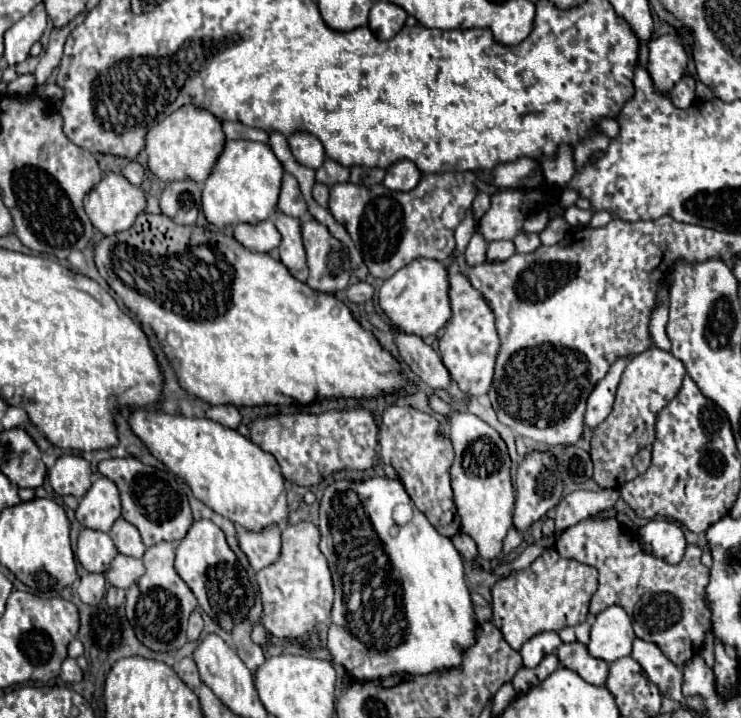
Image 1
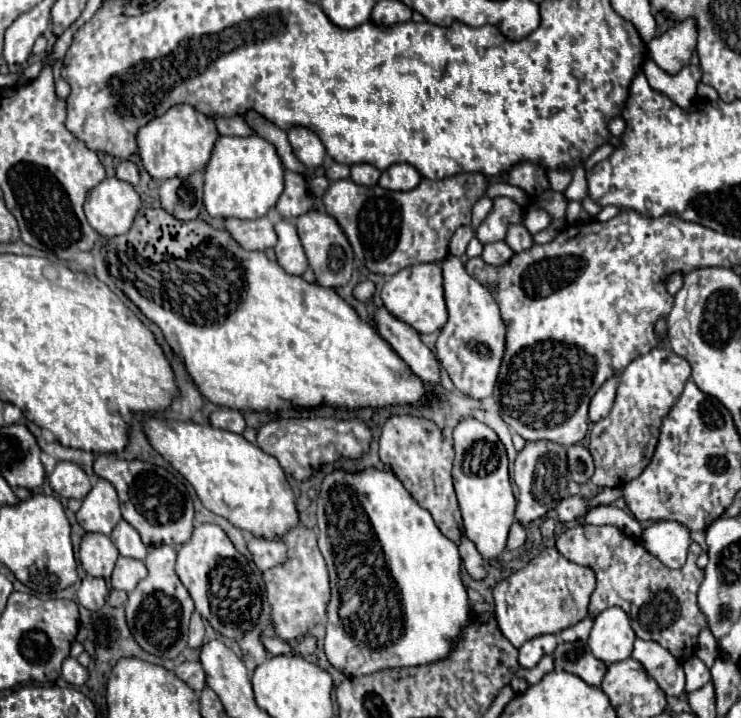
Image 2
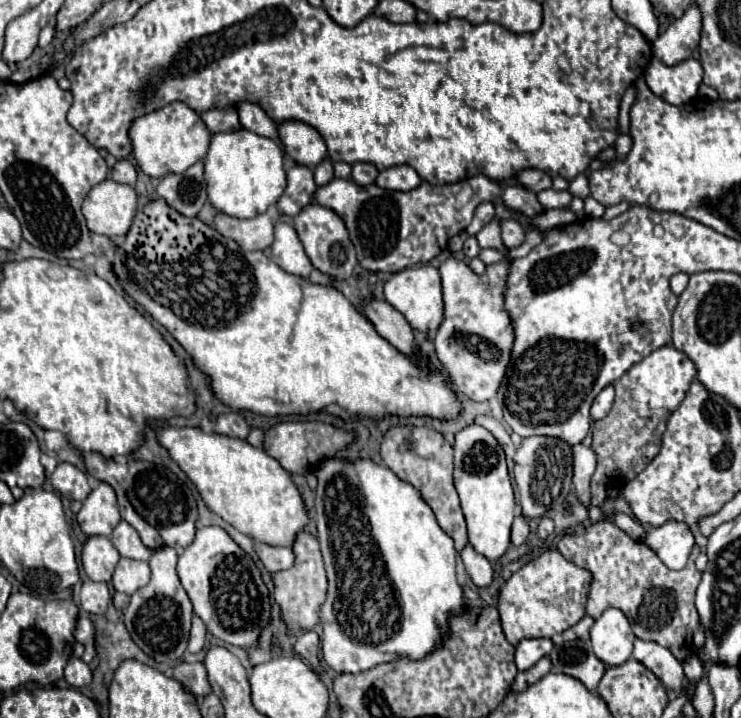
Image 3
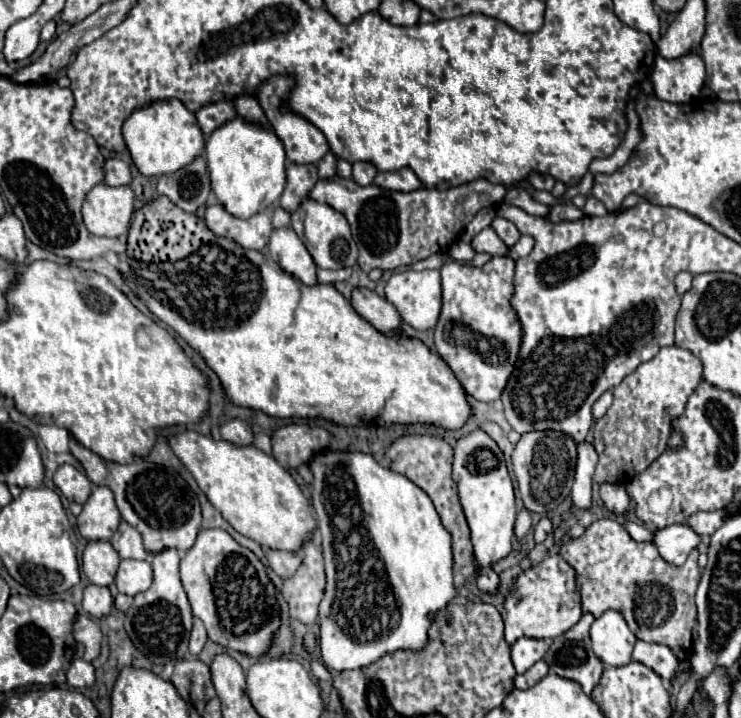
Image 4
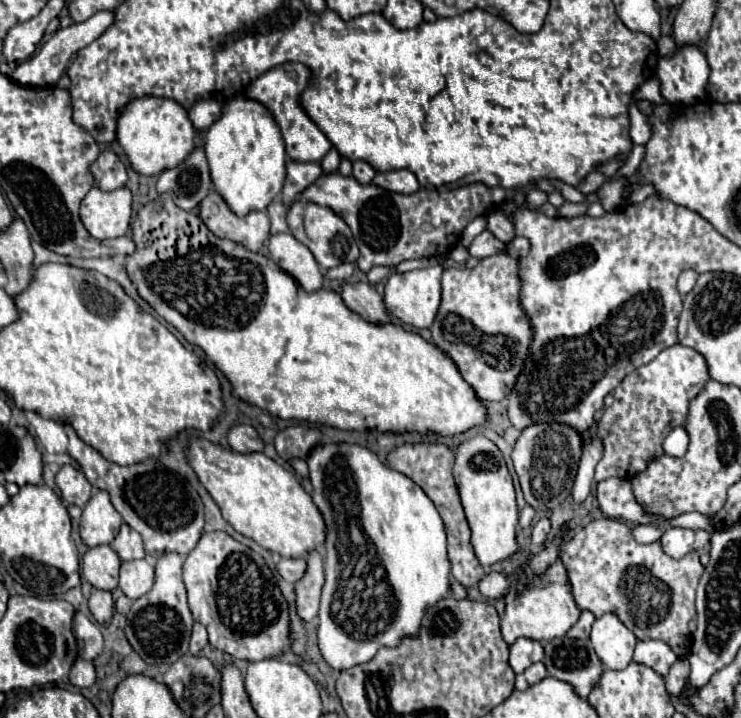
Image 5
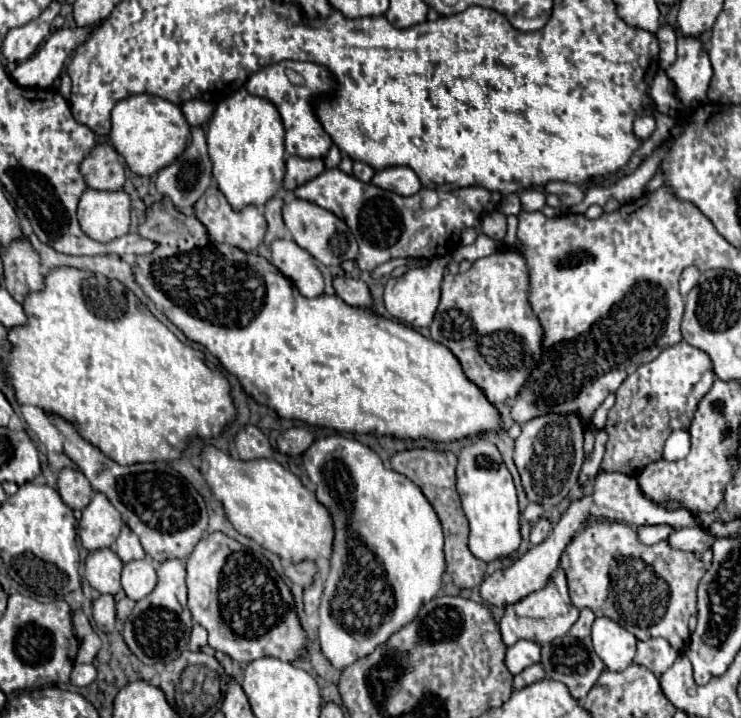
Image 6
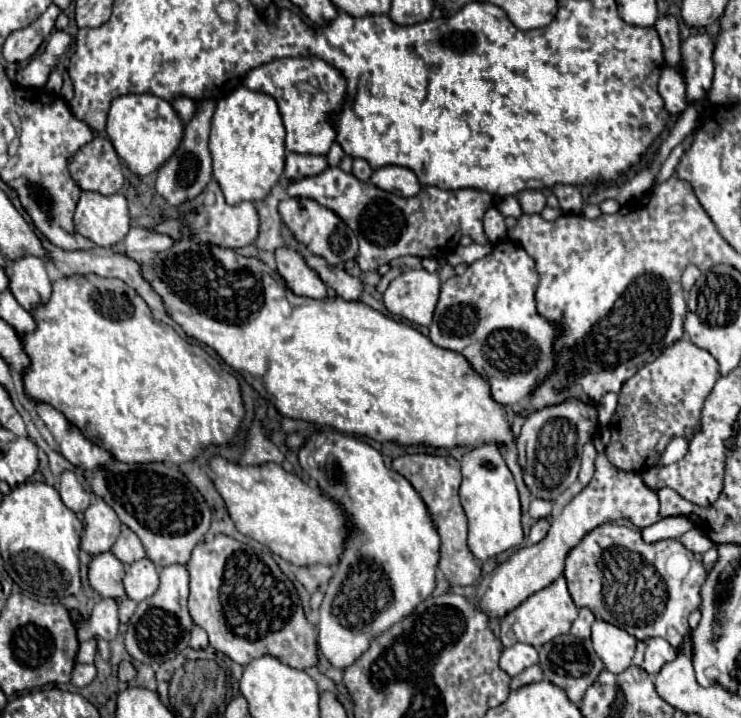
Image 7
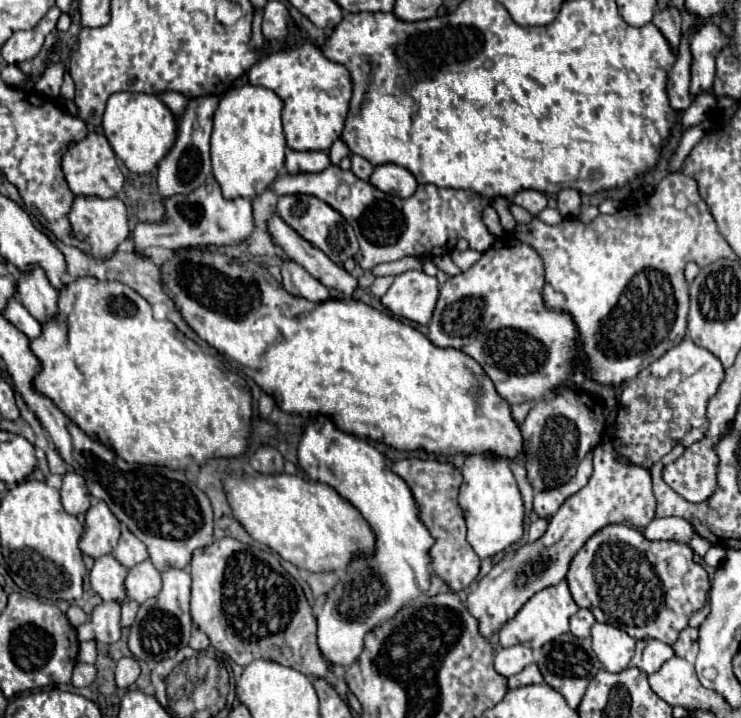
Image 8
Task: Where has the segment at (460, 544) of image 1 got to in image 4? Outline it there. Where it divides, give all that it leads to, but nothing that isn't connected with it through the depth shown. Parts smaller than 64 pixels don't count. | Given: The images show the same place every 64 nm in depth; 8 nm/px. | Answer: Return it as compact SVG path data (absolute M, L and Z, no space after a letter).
M478 564L478 574L476 574L476 586L482 592L496 592L498 588L498 574L492 568L482 568Z

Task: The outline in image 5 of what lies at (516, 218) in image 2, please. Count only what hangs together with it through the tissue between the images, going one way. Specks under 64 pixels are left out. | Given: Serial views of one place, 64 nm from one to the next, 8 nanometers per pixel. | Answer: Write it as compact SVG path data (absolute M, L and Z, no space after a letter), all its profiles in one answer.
M484 230L482 234L478 234L478 236L472 240L472 244L468 246L468 250L470 250L470 256L486 258L486 256L504 252L504 250L506 250L506 244L500 242L490 230Z

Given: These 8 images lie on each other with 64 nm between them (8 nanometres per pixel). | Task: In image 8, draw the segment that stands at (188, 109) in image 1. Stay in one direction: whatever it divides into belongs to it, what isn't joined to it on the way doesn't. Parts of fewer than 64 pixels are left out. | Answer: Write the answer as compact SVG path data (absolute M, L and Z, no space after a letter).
M118 92L108 98L102 130L114 148L116 156L126 164L130 172L148 174L158 162L170 152L176 140L176 118L166 108L166 104L156 94L136 94L136 92Z

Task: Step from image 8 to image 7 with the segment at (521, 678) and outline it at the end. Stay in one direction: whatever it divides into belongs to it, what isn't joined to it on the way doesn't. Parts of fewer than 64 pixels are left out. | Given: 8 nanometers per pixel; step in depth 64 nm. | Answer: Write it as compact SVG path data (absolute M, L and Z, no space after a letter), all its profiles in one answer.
M534 664L534 666L526 668L524 672L520 672L518 676L514 676L510 688L512 688L512 690L518 690L518 688L522 688L522 686L526 686L526 684L540 682L542 678L544 678L544 676L542 676L542 668L538 668L538 664Z

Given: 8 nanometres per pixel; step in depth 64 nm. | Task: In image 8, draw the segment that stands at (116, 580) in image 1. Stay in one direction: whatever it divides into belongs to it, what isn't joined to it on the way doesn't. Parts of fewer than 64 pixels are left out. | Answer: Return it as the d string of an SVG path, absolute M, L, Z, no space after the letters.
M144 560L128 570L124 586L126 586L128 598L142 604L160 592L162 578L160 578L160 572L154 568L154 564L150 560Z

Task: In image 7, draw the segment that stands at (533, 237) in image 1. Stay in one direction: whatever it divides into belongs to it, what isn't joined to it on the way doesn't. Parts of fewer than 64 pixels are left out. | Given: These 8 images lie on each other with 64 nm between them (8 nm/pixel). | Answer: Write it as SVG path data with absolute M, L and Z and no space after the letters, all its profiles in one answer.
M490 208L482 222L484 222L484 232L486 232L486 236L492 244L506 238L508 230L506 230L506 224L504 224L504 216L496 208Z

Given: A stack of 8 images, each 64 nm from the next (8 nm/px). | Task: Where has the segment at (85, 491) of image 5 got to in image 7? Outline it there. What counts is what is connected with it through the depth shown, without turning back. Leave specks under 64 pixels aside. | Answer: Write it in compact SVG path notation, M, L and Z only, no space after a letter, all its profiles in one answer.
M66 470L60 476L60 498L72 512L84 512L92 502L92 492L84 480L78 478L76 472Z

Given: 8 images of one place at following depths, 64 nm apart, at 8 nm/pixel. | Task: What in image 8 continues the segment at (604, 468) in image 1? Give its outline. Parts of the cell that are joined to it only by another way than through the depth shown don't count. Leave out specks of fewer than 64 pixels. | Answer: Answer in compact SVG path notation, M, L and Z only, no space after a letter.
M684 338L680 344L662 354L656 362L638 372L636 378L628 380L620 394L620 408L616 418L616 434L614 434L614 452L618 452L618 460L626 458L630 464L638 464L650 468L664 454L672 450L672 444L684 444L686 448L704 438L708 420L706 420L706 404L716 394L720 382L724 378L724 368L720 360L706 348L696 346L690 338Z

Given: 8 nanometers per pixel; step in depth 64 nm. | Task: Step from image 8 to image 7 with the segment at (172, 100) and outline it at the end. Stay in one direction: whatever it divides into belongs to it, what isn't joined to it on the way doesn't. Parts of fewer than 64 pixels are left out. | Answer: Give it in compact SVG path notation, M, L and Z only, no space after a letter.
M176 98L176 100L172 102L172 106L174 106L174 110L180 114L182 122L192 120L192 116L194 116L196 110L198 110L198 104L196 104L194 100L190 100L190 98Z

